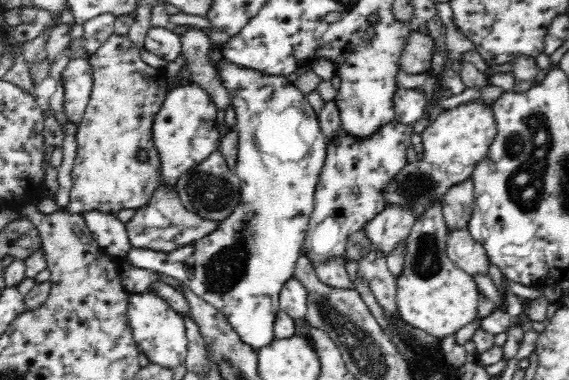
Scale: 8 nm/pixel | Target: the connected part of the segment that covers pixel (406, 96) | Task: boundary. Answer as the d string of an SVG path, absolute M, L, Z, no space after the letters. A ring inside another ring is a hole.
M398 87L394 95L395 119L412 125L422 119L427 111L429 98L422 89L402 89Z

